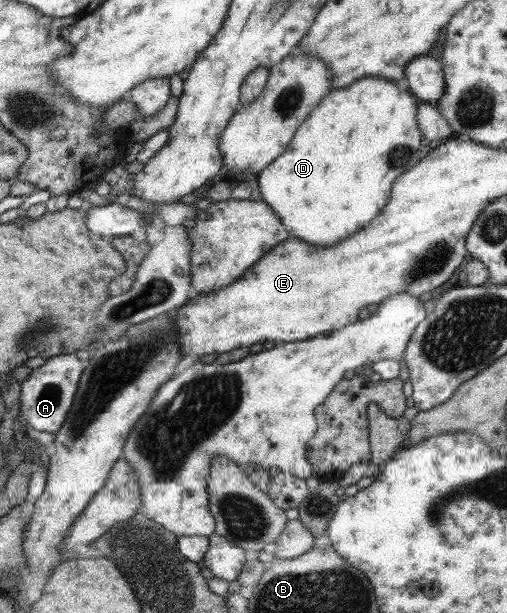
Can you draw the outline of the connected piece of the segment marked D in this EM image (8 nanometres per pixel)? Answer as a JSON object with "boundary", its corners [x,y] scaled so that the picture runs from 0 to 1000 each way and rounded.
{"boundary":[[[716,126],[684,144],[653,147],[635,162],[629,173],[613,181],[611,192],[602,194],[594,206],[588,207],[588,212],[580,215],[578,225],[566,235],[564,246],[507,284],[509,312],[515,315],[517,326],[525,328],[540,341],[550,359],[564,367],[570,385],[586,387],[602,396],[619,398],[619,401],[655,403],[680,393],[684,387],[692,387],[696,378],[712,375],[712,372],[724,369],[730,359],[744,356],[751,349],[753,339],[769,326],[769,313],[777,294],[826,264],[822,245],[830,241],[830,222],[826,222],[828,212],[822,212],[824,202],[819,202],[819,176],[824,176],[824,173],[805,147],[791,147],[779,139],[779,134],[751,126]]]}

